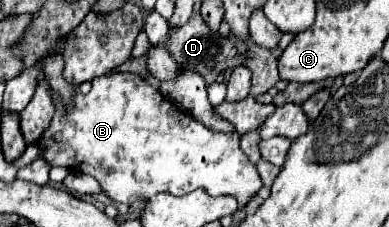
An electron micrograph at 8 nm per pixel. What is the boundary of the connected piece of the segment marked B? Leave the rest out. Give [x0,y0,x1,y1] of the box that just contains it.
[39,73,261,209]

